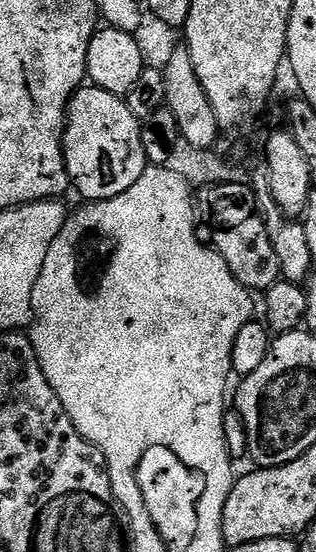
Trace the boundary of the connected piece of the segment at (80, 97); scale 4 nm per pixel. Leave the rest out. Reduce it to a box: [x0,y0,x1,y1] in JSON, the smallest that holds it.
[62,87,148,202]

